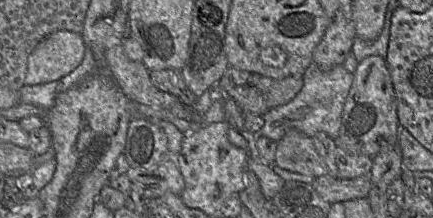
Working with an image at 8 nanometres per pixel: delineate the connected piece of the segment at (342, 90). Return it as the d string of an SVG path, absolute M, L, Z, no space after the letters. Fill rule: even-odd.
M310 64L303 74L303 85L298 94L287 104L269 109L263 116L265 124L255 135L263 135L279 141L290 129L296 129L309 137L324 132L335 139L339 135L345 100L352 86L354 75L343 65L337 65L323 72L315 64Z

